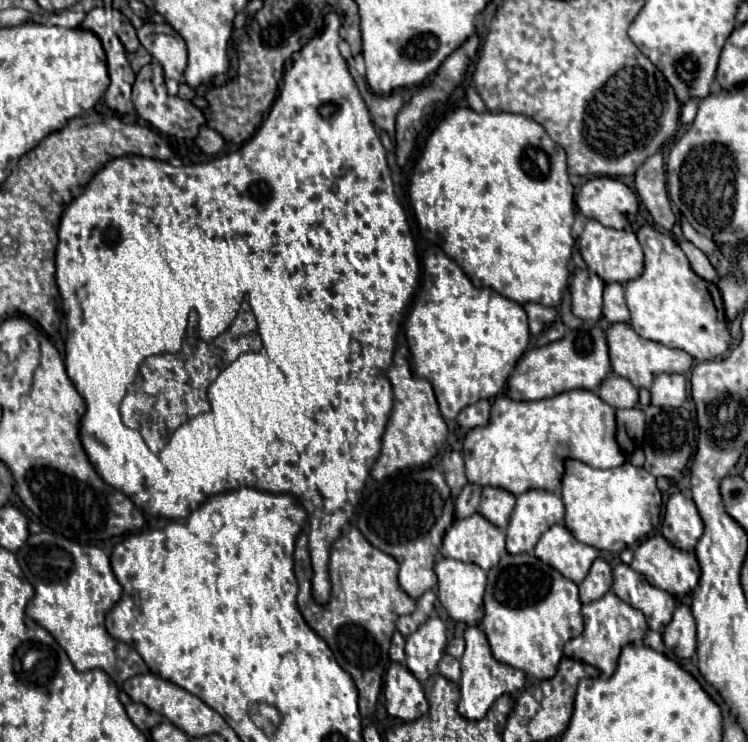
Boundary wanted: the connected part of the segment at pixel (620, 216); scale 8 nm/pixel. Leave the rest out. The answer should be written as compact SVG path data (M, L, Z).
M594 177L586 181L576 195L576 207L588 219L596 219L604 227L624 229L638 213L638 199L618 179Z

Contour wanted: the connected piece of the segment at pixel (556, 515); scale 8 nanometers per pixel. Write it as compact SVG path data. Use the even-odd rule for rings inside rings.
M530 489L516 499L506 527L506 551L510 555L532 553L540 535L552 525L562 523L564 505L556 493Z

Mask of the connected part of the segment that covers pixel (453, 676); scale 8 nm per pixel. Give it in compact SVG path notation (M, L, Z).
M448 653L438 663L438 671L440 671L440 675L444 675L452 683L458 683L460 681L460 663L458 663L458 659L454 659Z

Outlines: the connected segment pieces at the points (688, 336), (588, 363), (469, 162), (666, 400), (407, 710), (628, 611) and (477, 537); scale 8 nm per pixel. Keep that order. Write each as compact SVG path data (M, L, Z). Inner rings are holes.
M644 225L638 229L638 241L646 257L644 273L624 287L634 331L644 339L682 349L698 361L710 361L724 355L732 335L726 325L720 289L692 271L688 257L672 235L662 233L652 225Z
M584 323L574 331L566 331L566 337L560 341L526 351L508 381L508 395L516 401L534 401L554 397L570 389L596 391L610 373L612 367L608 357L606 331L598 323Z
M456 109L444 121L432 131L424 153L416 165L416 171L410 181L410 201L420 225L420 233L430 241L436 243L438 247L444 249L448 257L452 257L464 273L476 281L478 287L490 287L498 291L502 297L512 299L520 305L524 303L540 303L546 307L556 307L562 299L562 289L568 285L570 271L568 271L568 261L572 257L572 247L574 247L574 237L572 237L572 223L574 223L574 187L568 179L566 171L566 153L560 145L556 145L548 133L544 131L542 125L538 125L534 119L526 115L514 115L514 113L474 113L472 109Z
M662 373L654 379L650 393L652 403L658 407L680 407L686 399L686 379L682 375Z
M390 663L384 681L386 711L402 721L414 721L428 713L428 701L420 681L400 663Z
M608 591L604 597L600 597L592 603L582 605L582 617L586 623L584 633L564 645L564 655L598 667L606 677L610 677L616 671L622 647L642 639L648 631L648 623L646 623L644 613L640 609L628 605L620 597L616 597L612 591Z
M474 513L474 517L452 523L446 531L440 553L448 559L476 563L488 571L498 565L504 553L504 533L480 513Z

